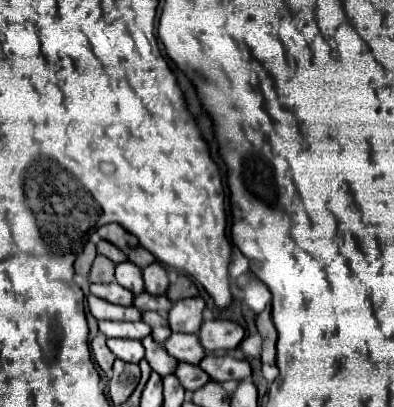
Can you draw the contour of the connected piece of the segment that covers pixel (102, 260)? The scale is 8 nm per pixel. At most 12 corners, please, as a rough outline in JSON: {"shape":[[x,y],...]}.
{"shape":[[96,256],[90,282],[114,282],[114,262]]}

